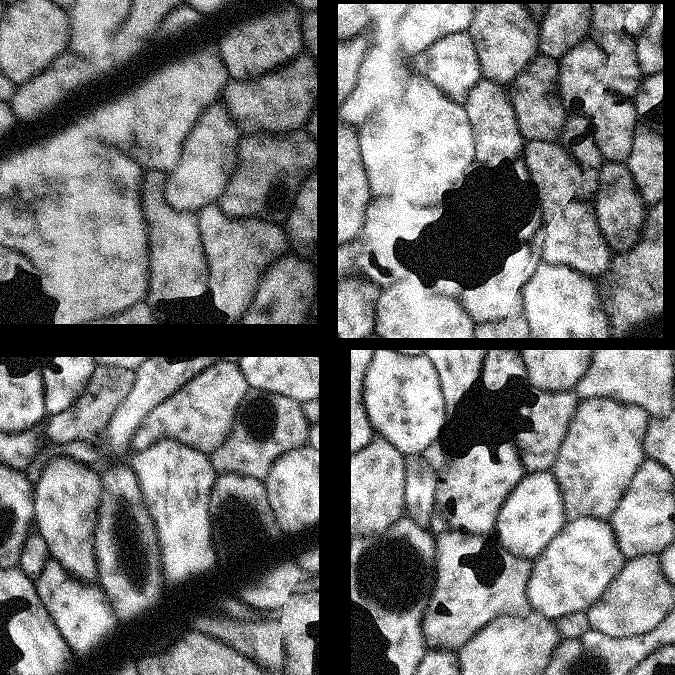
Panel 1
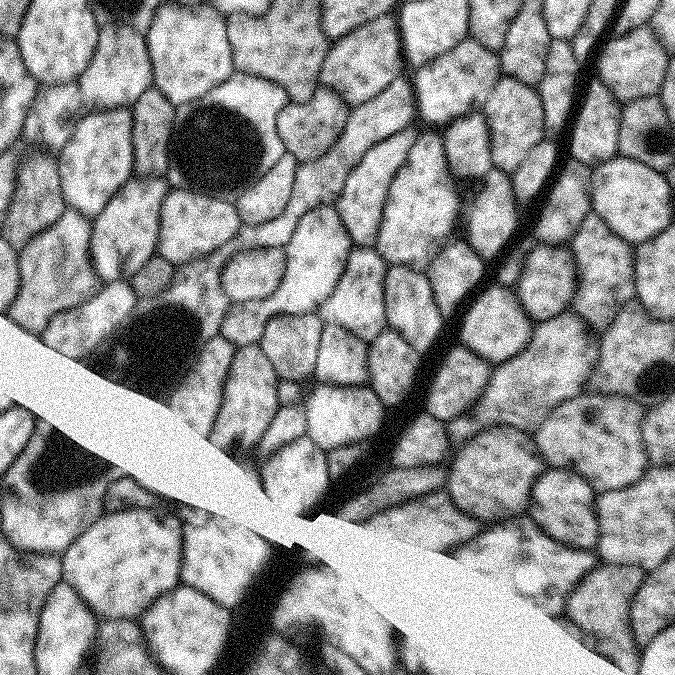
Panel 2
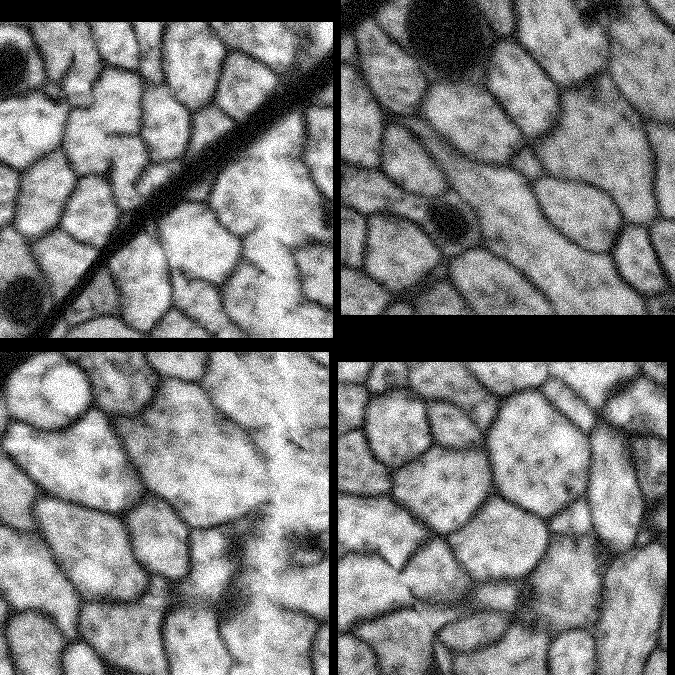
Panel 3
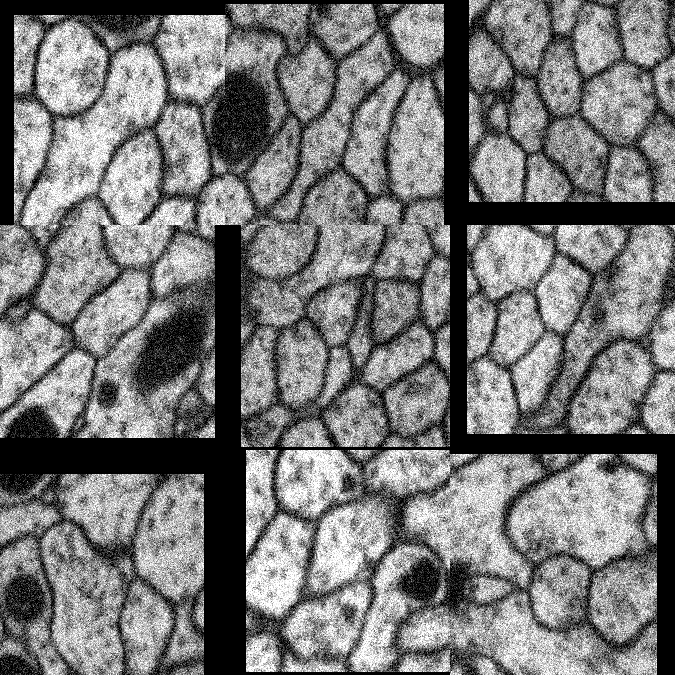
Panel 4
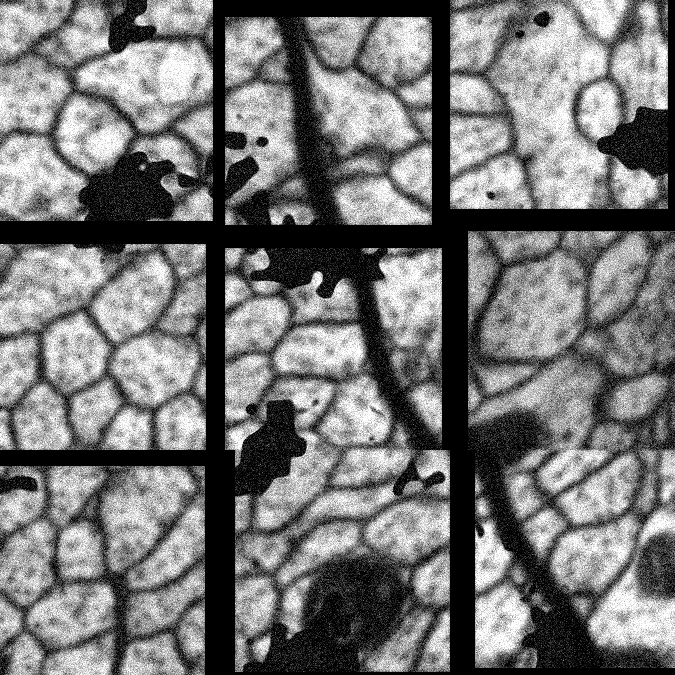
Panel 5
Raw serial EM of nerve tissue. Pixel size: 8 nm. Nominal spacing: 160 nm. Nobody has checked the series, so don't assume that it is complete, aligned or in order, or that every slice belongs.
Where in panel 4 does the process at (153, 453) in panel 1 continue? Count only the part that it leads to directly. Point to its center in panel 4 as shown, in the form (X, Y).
(187, 524)

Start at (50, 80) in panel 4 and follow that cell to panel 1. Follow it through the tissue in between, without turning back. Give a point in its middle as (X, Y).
(404, 401)

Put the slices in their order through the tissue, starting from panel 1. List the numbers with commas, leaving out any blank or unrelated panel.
1, 3, 5, 2, 4

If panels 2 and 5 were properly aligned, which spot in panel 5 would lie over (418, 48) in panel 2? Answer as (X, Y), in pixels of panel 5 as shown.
(110, 649)

